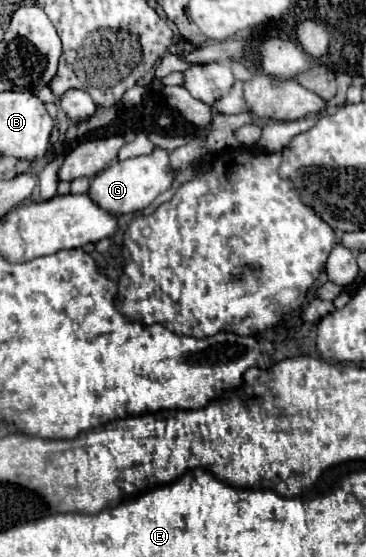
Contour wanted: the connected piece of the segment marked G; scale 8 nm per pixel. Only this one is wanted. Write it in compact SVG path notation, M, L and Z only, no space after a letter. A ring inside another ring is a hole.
M156 149L152 155L116 161L114 165L106 167L102 173L98 173L90 181L88 197L104 211L120 217L126 213L130 215L130 213L146 209L156 199L156 195L160 195L172 185L172 181L174 181L174 175L168 169L168 151Z

